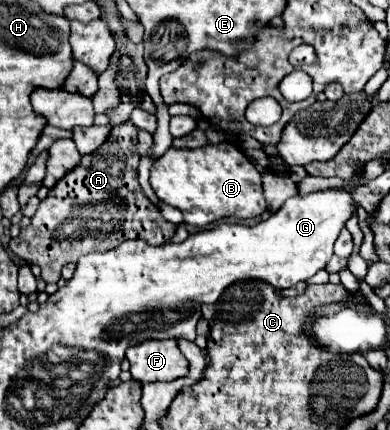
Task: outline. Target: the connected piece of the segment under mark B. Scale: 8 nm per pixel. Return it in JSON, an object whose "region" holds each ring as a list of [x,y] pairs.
{"region":[[[228,142],[196,150],[168,148],[150,168],[150,186],[160,200],[184,214],[184,224],[194,228],[204,228],[228,216],[250,220],[262,216],[266,210],[260,172],[234,144]]]}

